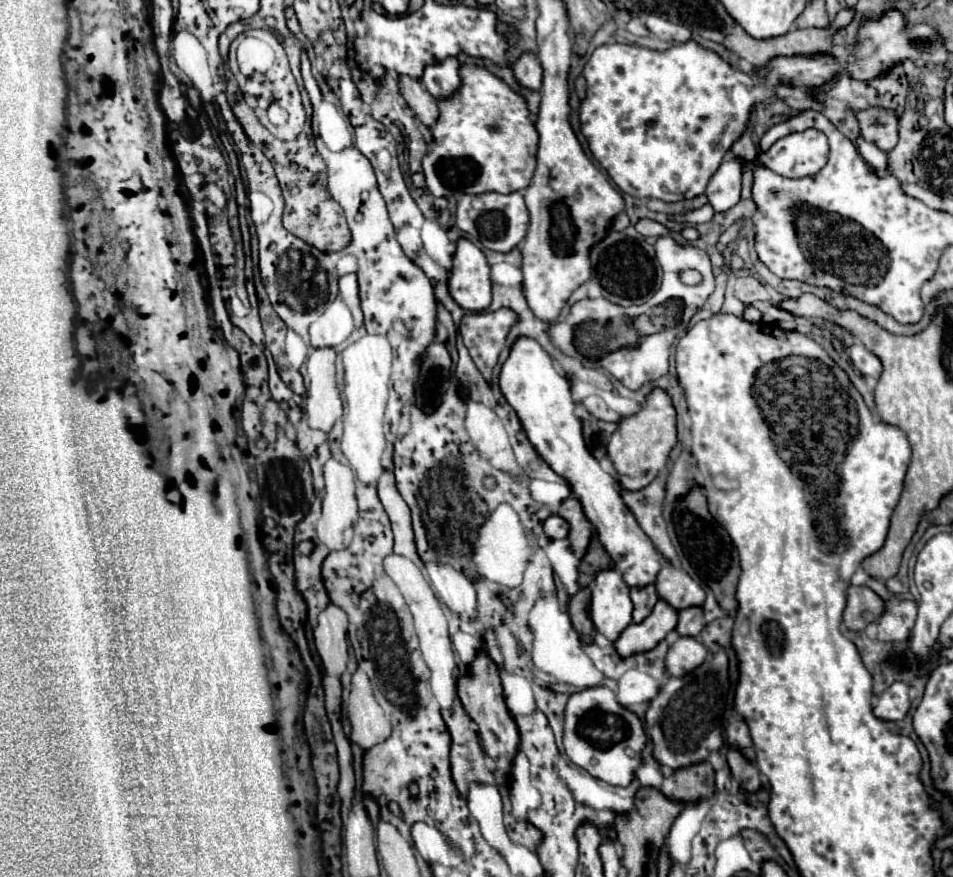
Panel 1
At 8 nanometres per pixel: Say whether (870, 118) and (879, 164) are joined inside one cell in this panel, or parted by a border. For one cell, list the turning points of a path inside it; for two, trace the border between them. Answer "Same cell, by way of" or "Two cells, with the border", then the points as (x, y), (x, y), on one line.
Two cells, with the border (860, 138), (863, 138), (867, 143), (877, 145), (877, 147), (879, 147), (879, 149), (882, 149), (884, 152), (888, 152)

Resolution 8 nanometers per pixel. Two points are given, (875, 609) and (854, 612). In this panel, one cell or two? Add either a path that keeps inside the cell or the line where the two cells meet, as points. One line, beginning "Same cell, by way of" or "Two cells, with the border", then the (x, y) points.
Same cell, by way of (864, 607)

